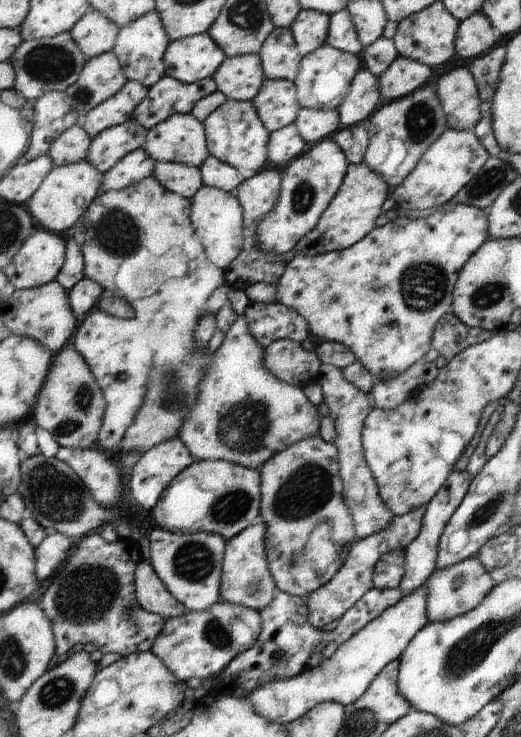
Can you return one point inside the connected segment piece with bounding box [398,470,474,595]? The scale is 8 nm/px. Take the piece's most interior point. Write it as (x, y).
(421, 554)

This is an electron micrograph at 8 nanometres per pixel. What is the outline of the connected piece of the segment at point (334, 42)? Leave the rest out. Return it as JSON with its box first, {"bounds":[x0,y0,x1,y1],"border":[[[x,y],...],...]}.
{"bounds":[326,9,364,55],"border":[[[346,9],[330,15],[326,44],[353,55],[363,50],[364,46],[357,37],[350,13]]]}

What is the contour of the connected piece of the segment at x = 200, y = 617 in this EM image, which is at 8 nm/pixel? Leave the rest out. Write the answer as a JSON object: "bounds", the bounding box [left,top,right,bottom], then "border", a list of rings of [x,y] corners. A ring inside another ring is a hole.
{"bounds":[151,602,262,681],"border":[[[215,602],[208,610],[188,611],[180,616],[165,619],[162,630],[156,635],[151,651],[181,681],[190,678],[218,676],[240,653],[252,648],[262,628],[261,614],[257,610],[229,602]],[[246,630],[246,640],[238,642],[238,632]]]}

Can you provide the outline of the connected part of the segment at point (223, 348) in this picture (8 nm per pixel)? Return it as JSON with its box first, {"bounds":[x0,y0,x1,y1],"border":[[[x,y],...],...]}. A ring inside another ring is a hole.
{"bounds":[178,315,321,470],"border":[[[238,315],[236,322],[225,334],[221,346],[210,356],[196,404],[185,418],[178,438],[187,446],[195,460],[221,460],[258,470],[269,458],[285,451],[289,446],[316,437],[321,418],[317,406],[308,400],[301,386],[292,386],[278,380],[263,365],[264,348],[252,338],[244,315]]]}

